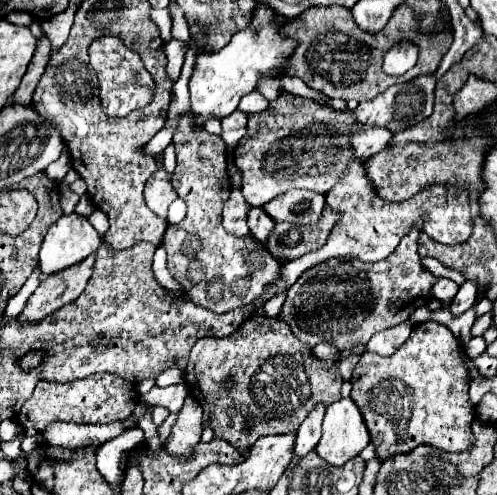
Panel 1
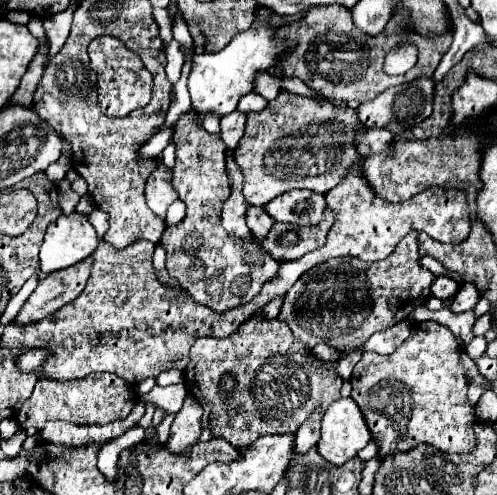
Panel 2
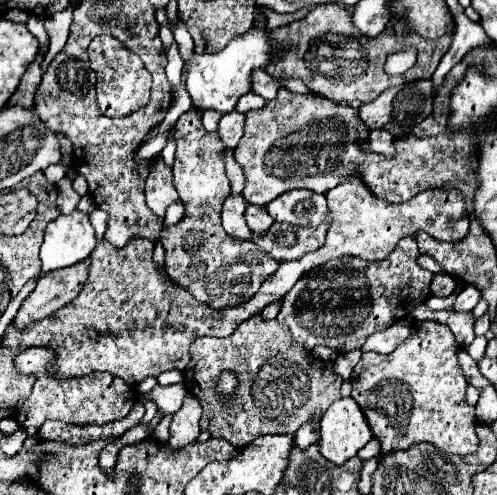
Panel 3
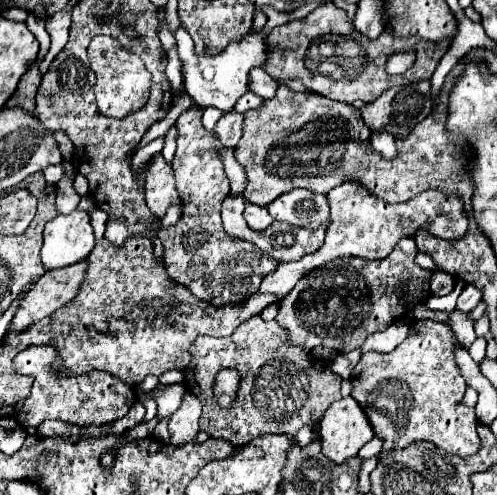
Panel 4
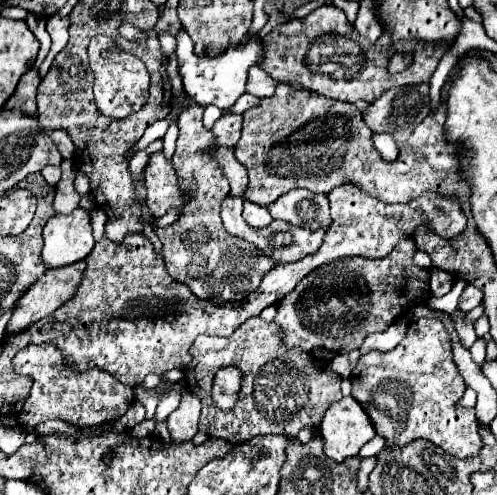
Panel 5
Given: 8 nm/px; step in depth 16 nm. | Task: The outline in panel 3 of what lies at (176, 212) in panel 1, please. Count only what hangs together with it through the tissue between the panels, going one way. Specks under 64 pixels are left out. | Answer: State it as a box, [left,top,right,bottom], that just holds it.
[164,202,184,226]

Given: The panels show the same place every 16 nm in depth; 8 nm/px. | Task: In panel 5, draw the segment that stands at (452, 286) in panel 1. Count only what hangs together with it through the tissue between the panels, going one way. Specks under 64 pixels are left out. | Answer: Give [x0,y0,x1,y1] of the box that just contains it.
[428,268,454,297]

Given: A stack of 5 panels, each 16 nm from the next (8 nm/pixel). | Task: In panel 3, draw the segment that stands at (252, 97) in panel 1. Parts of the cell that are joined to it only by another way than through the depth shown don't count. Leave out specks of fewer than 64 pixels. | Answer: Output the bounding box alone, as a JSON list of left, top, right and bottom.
[236,92,264,112]

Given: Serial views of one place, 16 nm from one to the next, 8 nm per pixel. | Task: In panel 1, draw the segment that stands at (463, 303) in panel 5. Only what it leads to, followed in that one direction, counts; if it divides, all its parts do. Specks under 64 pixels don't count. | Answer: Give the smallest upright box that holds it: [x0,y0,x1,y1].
[450,280,478,316]

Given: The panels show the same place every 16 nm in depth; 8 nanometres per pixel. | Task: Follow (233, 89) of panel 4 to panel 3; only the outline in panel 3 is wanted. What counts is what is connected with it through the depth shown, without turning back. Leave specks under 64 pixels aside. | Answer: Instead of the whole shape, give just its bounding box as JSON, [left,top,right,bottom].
[174,18,282,114]

